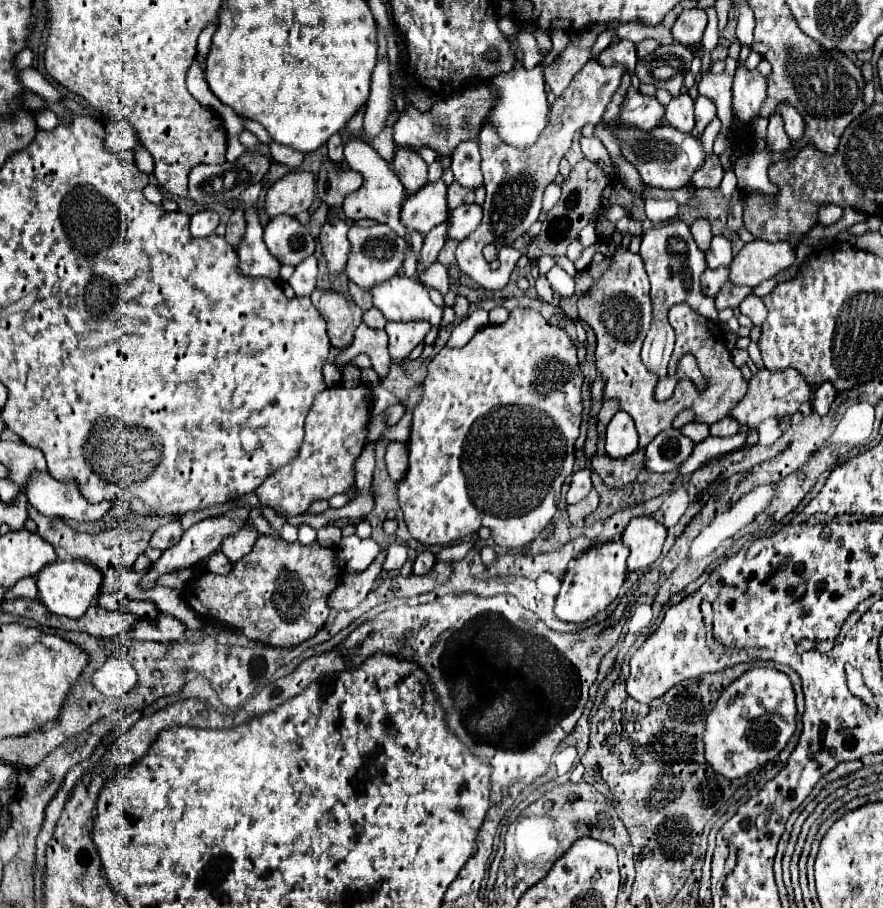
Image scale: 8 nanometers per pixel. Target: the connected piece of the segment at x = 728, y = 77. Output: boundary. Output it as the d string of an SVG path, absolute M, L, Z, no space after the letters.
M726 58L726 70L722 74L708 74L700 80L698 90L702 96L710 98L716 104L717 115L721 120L720 132L726 132L731 128L732 122L732 76L736 70L736 64L732 58Z

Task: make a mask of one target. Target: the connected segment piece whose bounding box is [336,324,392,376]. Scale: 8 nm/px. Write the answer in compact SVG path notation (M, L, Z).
M360 324L358 330L356 330L354 342L350 344L350 348L340 352L340 358L336 360L336 364L342 366L342 364L352 360L360 352L370 356L372 366L378 372L378 376L388 374L392 358L390 358L390 352L388 352L388 338L386 338L384 330L374 330L374 328L366 326L366 324Z

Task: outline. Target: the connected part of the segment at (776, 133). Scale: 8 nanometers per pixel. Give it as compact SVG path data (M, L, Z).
M778 114L770 116L770 124L768 124L768 140L766 144L772 150L786 150L790 146L790 138L784 132L784 122L782 118L778 118Z

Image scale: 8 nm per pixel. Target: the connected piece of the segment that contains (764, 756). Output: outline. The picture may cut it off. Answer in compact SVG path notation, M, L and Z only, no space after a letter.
M764 666L750 668L744 676L740 676L734 684L730 684L722 692L714 710L706 718L704 746L706 746L708 764L724 778L742 778L750 774L768 760L774 760L784 750L784 746L788 744L788 740L796 730L796 714L798 710L796 710L794 688L790 684L790 678L776 668L764 668Z

